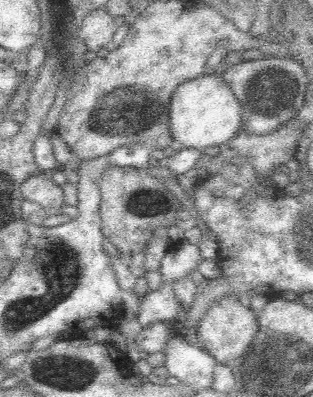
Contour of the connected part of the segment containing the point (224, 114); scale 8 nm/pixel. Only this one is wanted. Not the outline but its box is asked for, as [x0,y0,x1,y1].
[170,70,242,152]

